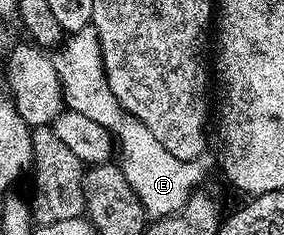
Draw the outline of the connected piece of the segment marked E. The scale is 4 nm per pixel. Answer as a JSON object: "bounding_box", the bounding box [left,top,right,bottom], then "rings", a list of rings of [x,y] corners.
{"bounding_box":[52,23,216,219],"rings":[[[92,23],[79,32],[70,34],[54,50],[52,59],[55,71],[60,77],[62,100],[66,108],[87,116],[112,134],[119,157],[121,153],[119,164],[124,171],[124,177],[131,184],[132,190],[139,195],[146,214],[156,219],[180,212],[194,191],[202,186],[199,184],[216,168],[214,154],[212,157],[212,152],[206,151],[194,160],[176,159],[143,123],[126,112],[107,83],[99,35]]]}

